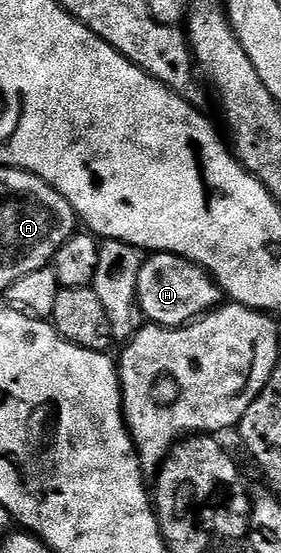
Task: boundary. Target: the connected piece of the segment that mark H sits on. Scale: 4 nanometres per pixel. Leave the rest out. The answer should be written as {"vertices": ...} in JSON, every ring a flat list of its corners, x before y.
{"vertices":[[151,252,143,260,136,279,136,295,143,318,149,324,160,325,164,329,189,325,224,301,222,288,205,269,175,253]]}

